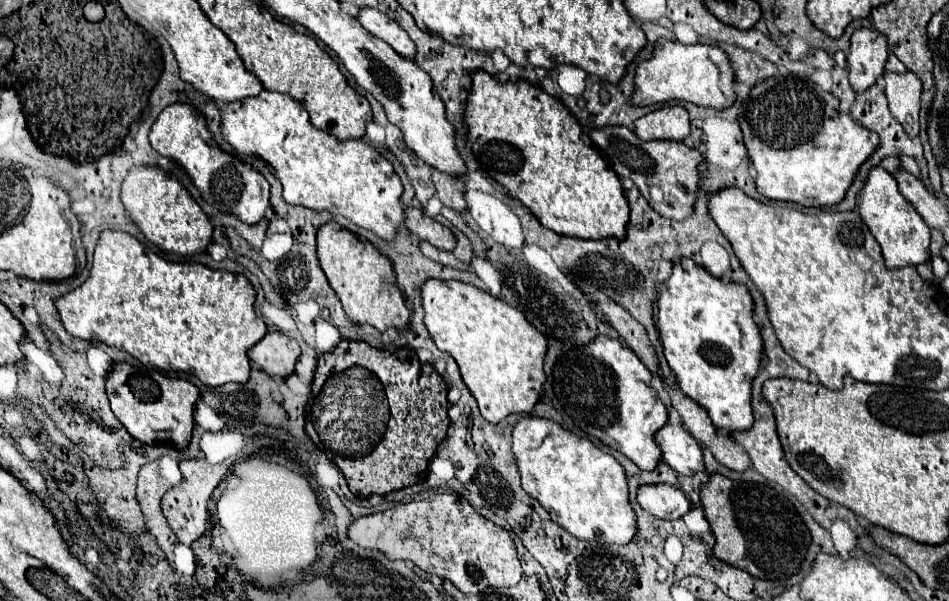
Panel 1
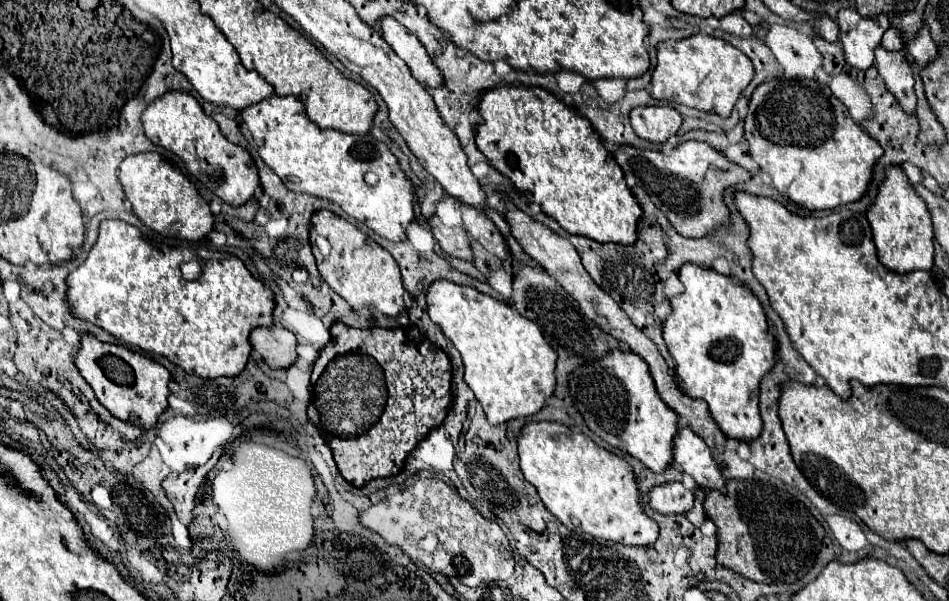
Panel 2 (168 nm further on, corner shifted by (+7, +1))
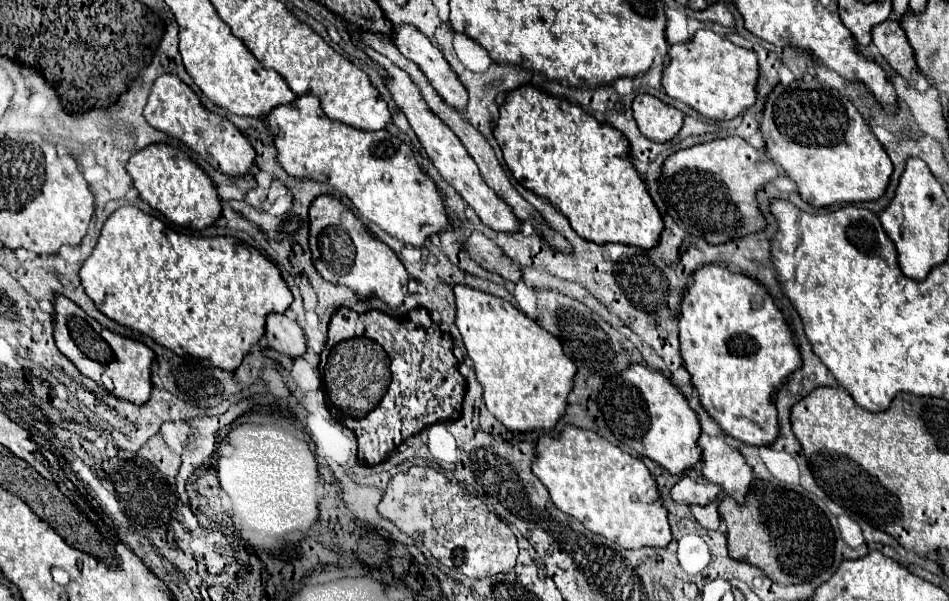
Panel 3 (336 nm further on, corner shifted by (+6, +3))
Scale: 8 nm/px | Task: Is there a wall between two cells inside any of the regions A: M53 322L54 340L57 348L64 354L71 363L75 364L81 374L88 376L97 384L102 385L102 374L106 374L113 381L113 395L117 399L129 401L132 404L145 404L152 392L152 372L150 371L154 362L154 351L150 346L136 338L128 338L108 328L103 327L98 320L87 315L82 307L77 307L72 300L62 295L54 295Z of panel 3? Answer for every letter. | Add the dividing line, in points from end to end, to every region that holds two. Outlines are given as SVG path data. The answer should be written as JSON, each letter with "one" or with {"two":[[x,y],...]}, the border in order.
{"A":"one"}

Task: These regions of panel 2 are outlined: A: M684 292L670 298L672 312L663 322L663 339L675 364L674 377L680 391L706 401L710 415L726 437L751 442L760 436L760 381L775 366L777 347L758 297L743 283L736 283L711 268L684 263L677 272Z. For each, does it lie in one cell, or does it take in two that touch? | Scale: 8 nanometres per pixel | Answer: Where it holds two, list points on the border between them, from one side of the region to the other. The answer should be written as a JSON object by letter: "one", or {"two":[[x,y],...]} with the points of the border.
{"A":"one"}

